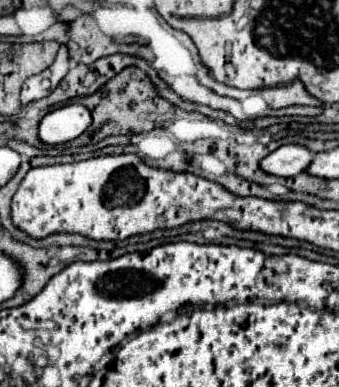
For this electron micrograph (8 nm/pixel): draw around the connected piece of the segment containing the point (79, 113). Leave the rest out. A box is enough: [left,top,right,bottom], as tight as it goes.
[40,104,92,144]

